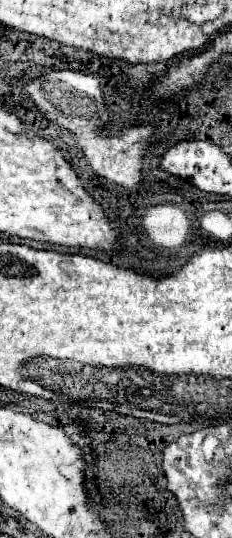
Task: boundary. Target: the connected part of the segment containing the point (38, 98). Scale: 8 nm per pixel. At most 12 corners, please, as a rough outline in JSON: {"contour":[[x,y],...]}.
{"contour":[[70,70],[26,84],[54,124],[76,134],[92,170],[134,190],[146,122],[102,136],[110,118],[94,76]]}

